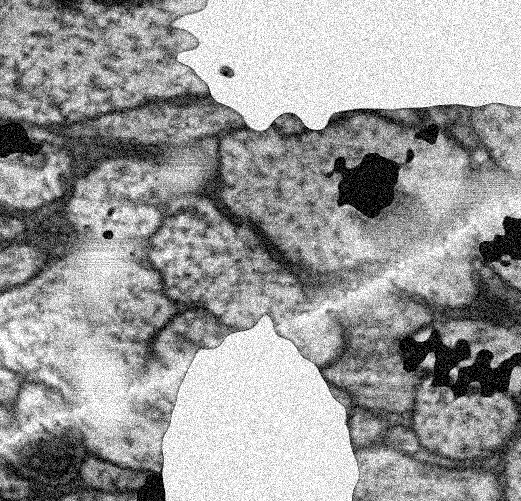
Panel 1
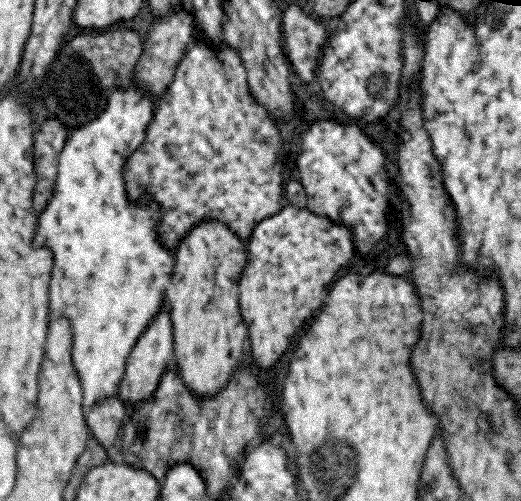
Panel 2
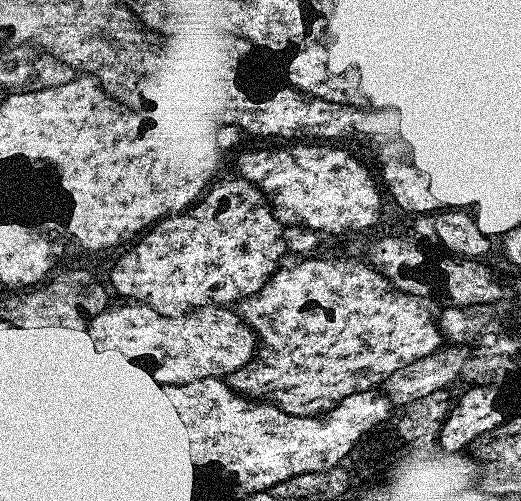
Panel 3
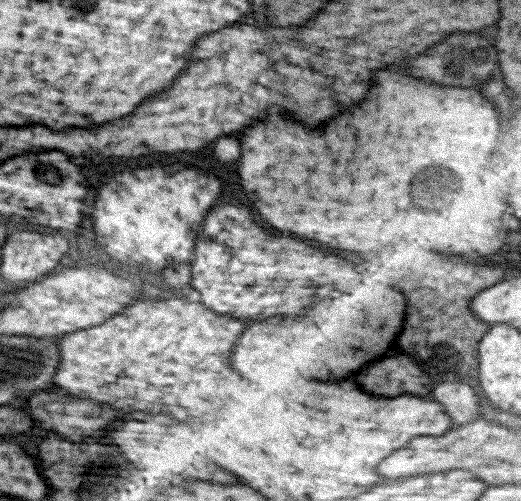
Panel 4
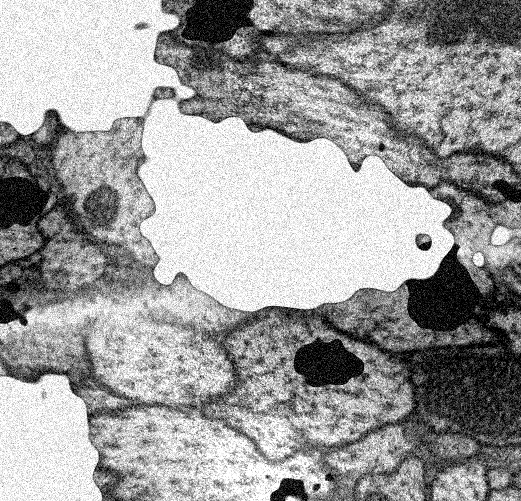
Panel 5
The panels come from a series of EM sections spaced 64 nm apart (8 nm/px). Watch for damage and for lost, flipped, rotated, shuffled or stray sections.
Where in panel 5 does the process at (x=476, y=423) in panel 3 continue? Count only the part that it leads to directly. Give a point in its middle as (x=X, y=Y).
(x=457, y=491)

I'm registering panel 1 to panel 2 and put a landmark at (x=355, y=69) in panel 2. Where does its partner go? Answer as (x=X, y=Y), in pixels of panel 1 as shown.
(x=15, y=178)

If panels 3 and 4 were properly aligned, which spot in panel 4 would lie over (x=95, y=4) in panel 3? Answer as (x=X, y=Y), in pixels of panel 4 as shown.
(x=376, y=0)

